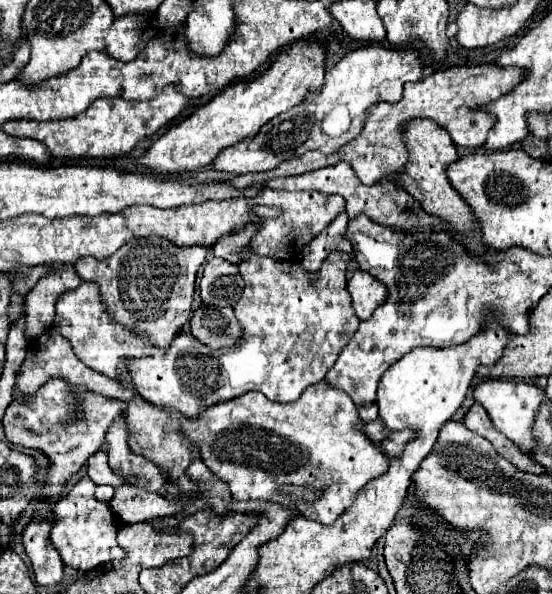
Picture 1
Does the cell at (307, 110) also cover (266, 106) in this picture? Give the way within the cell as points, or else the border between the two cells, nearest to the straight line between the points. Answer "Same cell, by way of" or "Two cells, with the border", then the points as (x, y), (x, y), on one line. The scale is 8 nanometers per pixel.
Two cells, with the border (244, 139), (253, 137), (269, 120), (272, 120), (279, 114), (288, 112), (297, 104), (303, 102), (308, 93), (321, 89), (324, 84), (325, 75)

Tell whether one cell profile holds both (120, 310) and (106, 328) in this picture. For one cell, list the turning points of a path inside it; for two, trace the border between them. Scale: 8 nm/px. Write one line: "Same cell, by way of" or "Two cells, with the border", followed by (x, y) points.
Two cells, with the border (82, 282), (92, 282), (99, 287), (101, 302), (113, 322), (120, 324), (128, 331), (145, 335), (150, 345), (160, 349)

